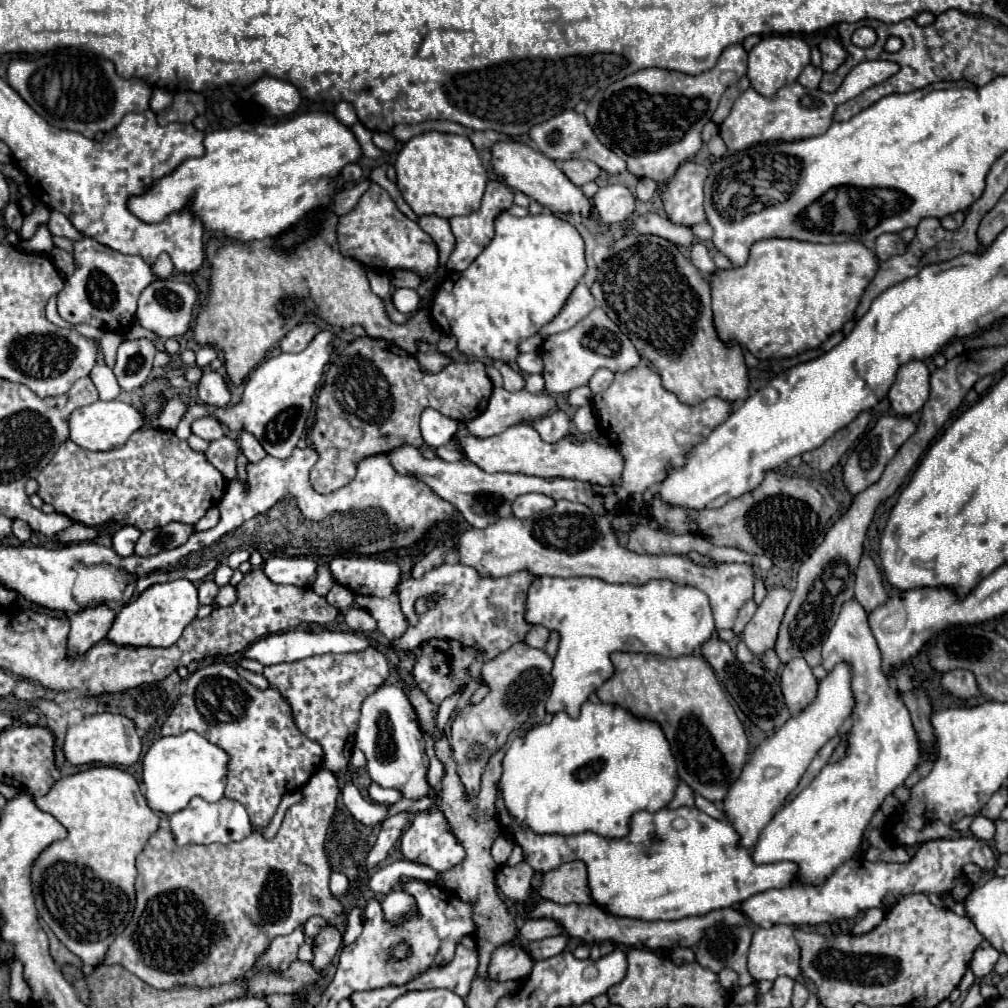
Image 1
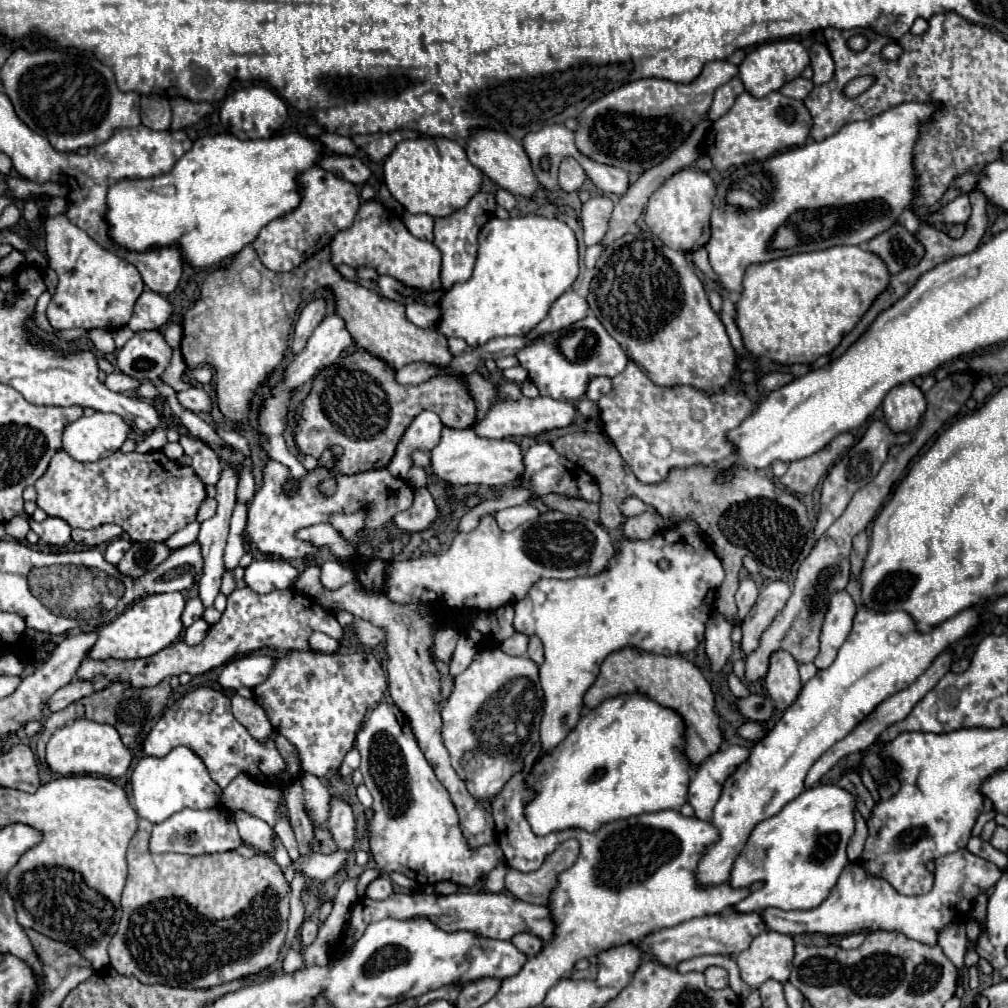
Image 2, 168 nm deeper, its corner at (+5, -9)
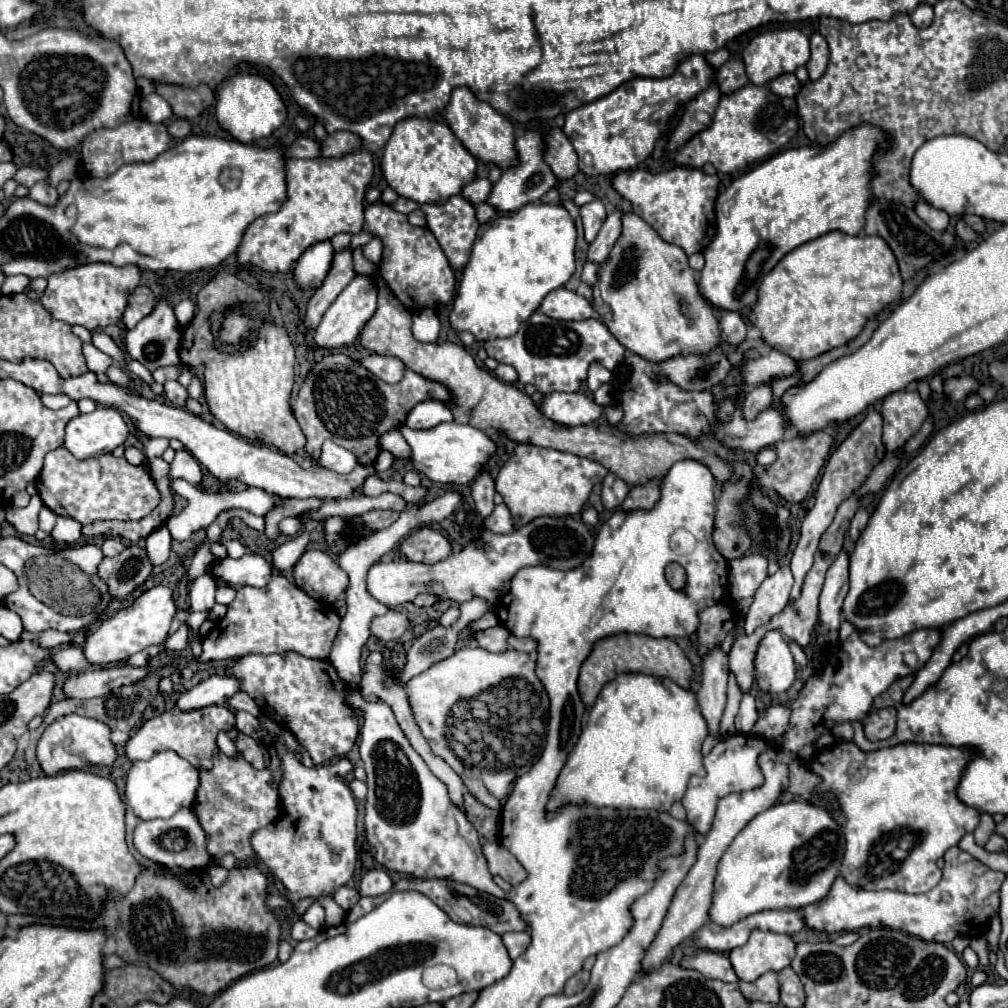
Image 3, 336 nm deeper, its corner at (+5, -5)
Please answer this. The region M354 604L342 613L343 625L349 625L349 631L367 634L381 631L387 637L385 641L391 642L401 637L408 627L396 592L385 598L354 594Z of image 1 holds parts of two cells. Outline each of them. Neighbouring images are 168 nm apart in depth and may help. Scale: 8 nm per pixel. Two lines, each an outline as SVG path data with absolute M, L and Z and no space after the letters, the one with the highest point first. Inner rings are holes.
M396 592L385 598L354 594L354 604L369 612L377 622L377 633L381 631L387 642L401 637L408 627Z
M352 606L342 613L345 627L352 632L362 632L371 634L369 631L377 631L377 622L365 609L361 609L359 606Z

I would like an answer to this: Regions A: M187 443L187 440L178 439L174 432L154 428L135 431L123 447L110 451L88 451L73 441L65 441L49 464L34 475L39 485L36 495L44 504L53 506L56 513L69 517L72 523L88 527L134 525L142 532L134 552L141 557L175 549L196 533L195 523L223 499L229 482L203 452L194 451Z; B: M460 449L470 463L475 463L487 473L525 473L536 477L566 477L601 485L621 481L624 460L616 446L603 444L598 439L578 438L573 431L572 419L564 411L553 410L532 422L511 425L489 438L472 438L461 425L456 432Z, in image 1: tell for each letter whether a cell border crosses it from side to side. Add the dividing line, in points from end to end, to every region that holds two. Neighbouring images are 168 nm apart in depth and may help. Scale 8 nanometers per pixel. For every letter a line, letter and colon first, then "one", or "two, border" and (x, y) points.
A: two, border (193, 525), (186, 522), (171, 521), (163, 526), (141, 531)
B: two, border (530, 422), (538, 434), (548, 442), (555, 442), (567, 432), (572, 431)

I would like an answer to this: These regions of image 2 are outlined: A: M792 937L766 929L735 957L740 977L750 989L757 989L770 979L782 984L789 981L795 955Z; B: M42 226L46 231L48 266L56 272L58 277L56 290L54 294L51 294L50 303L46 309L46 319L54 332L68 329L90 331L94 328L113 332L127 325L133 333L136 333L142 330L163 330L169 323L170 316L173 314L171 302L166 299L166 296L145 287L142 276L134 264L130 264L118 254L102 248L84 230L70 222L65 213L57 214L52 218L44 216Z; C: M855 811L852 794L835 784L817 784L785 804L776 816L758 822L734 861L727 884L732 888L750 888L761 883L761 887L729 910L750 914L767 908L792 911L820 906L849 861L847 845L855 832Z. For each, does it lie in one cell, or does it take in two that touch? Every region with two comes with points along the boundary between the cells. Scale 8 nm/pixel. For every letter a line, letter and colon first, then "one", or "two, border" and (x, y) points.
A: one
B: two, border (145, 287), (134, 302), (127, 324)
C: one

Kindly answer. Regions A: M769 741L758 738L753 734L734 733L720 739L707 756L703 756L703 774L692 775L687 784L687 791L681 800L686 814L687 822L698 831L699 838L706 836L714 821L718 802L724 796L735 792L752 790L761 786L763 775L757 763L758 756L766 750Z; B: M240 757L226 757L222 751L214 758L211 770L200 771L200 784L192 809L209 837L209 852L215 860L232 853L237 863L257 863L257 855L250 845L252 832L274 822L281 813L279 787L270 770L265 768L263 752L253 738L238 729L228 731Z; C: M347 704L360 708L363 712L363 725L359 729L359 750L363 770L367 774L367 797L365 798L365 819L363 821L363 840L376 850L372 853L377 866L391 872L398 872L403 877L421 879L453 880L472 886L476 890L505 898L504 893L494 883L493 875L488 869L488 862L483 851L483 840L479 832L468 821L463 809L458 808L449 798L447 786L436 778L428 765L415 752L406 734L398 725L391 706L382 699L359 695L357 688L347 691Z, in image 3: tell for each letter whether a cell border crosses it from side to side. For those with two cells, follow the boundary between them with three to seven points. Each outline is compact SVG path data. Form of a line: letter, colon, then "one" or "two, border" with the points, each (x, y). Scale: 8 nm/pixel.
A: one
B: two, border (240, 757), (243, 757), (255, 769), (264, 768)
C: one

